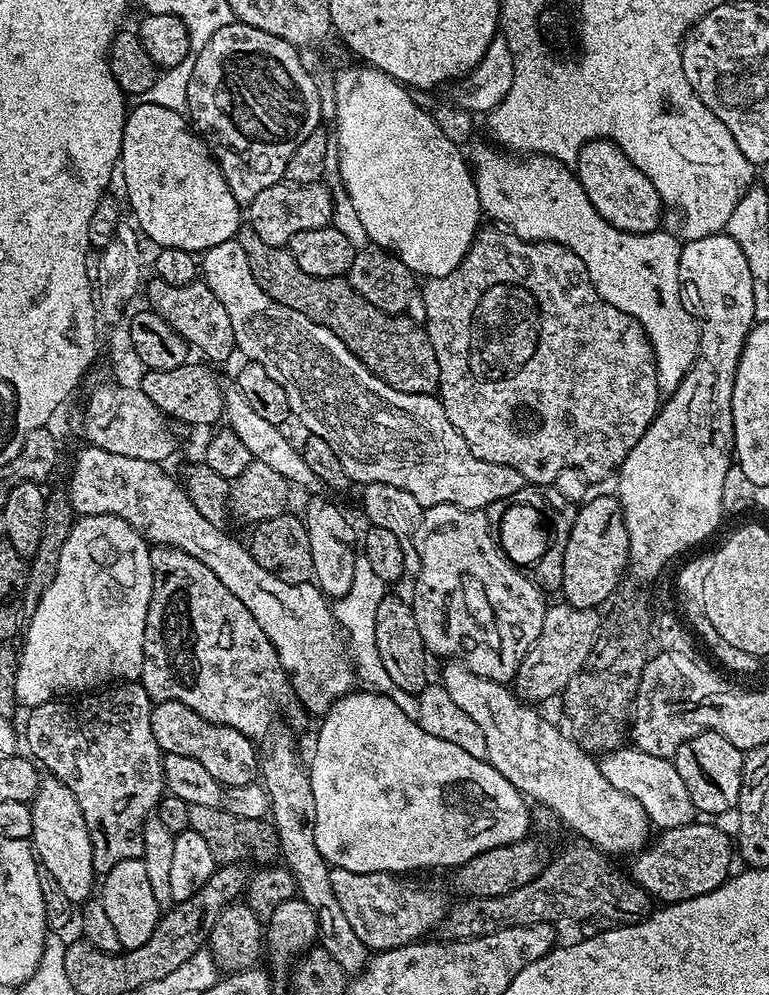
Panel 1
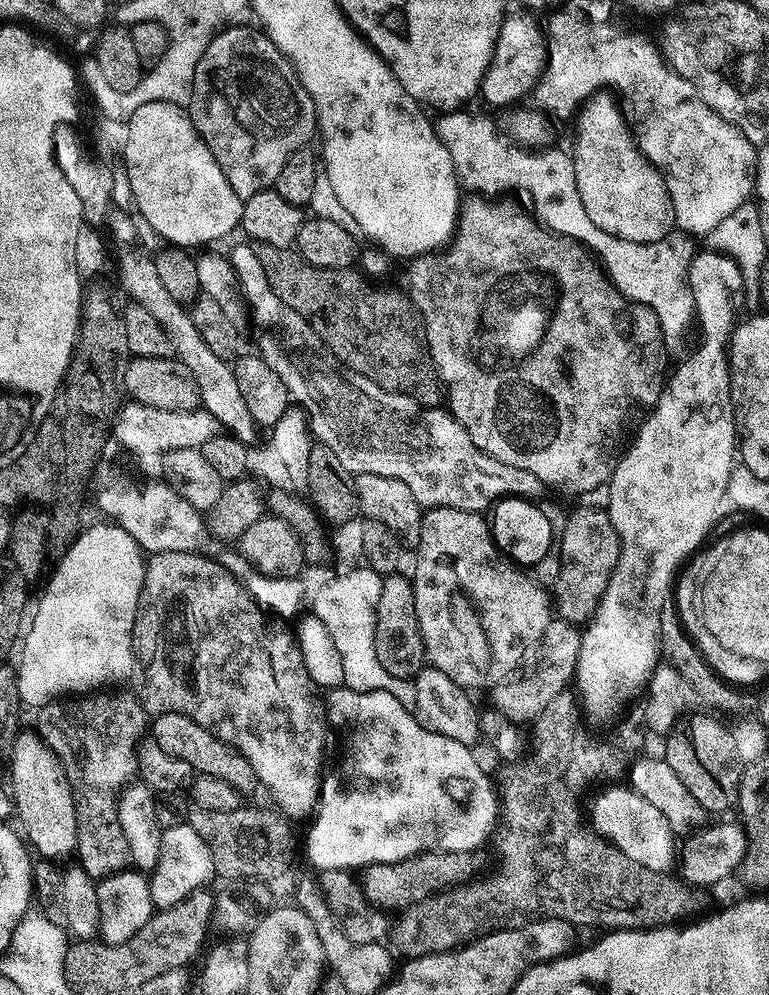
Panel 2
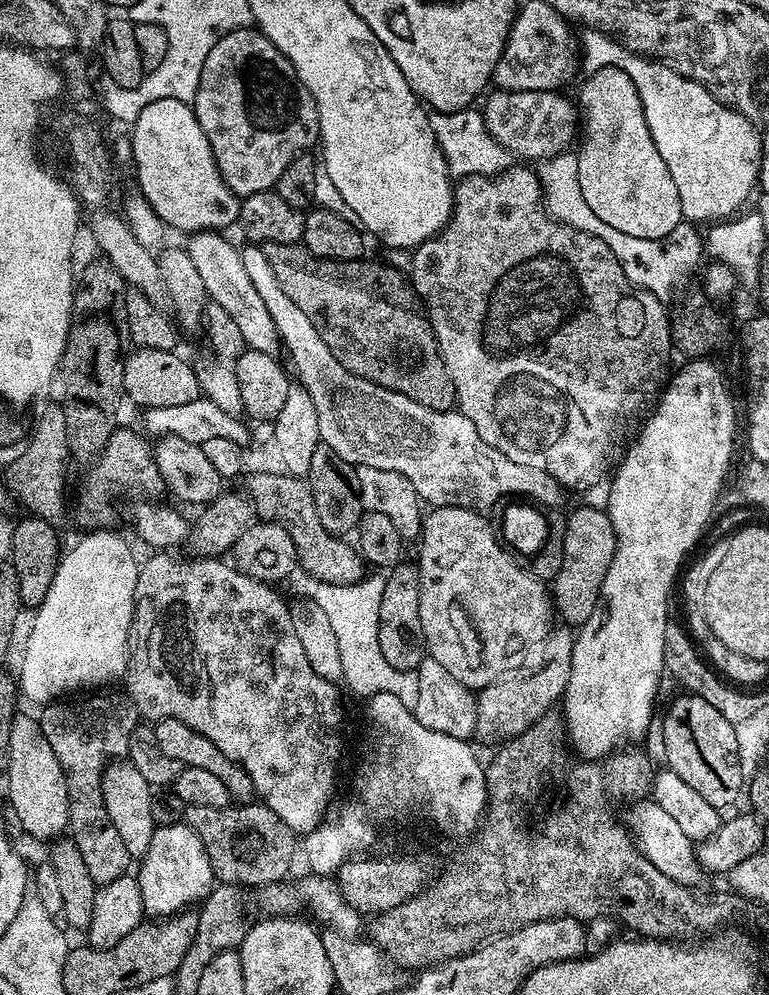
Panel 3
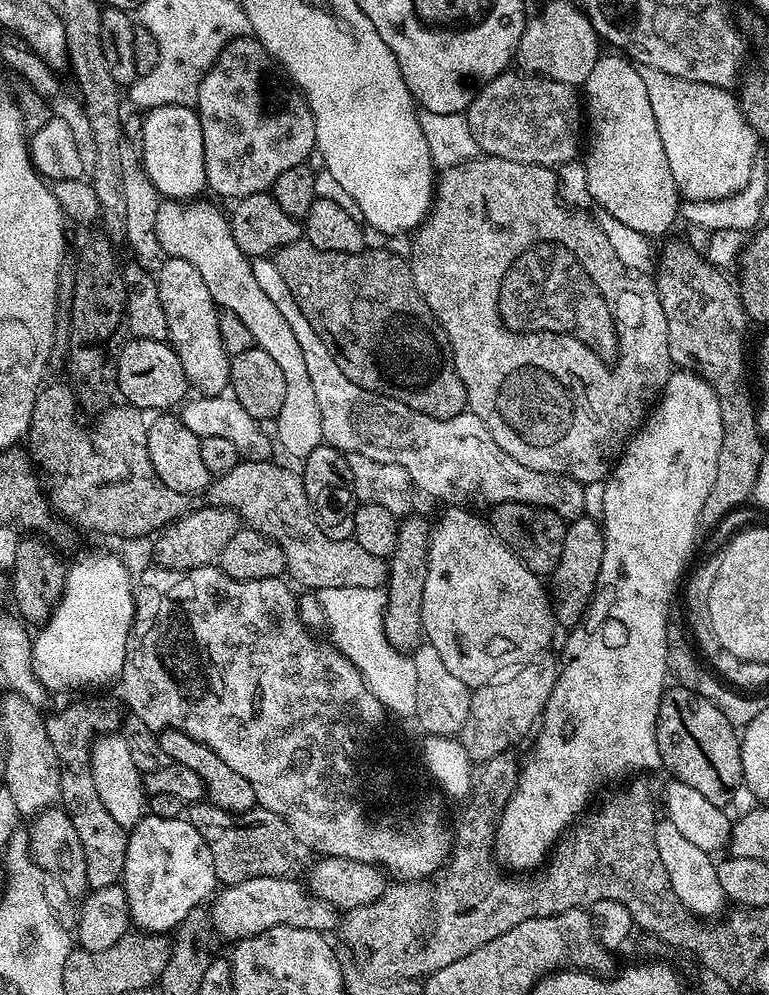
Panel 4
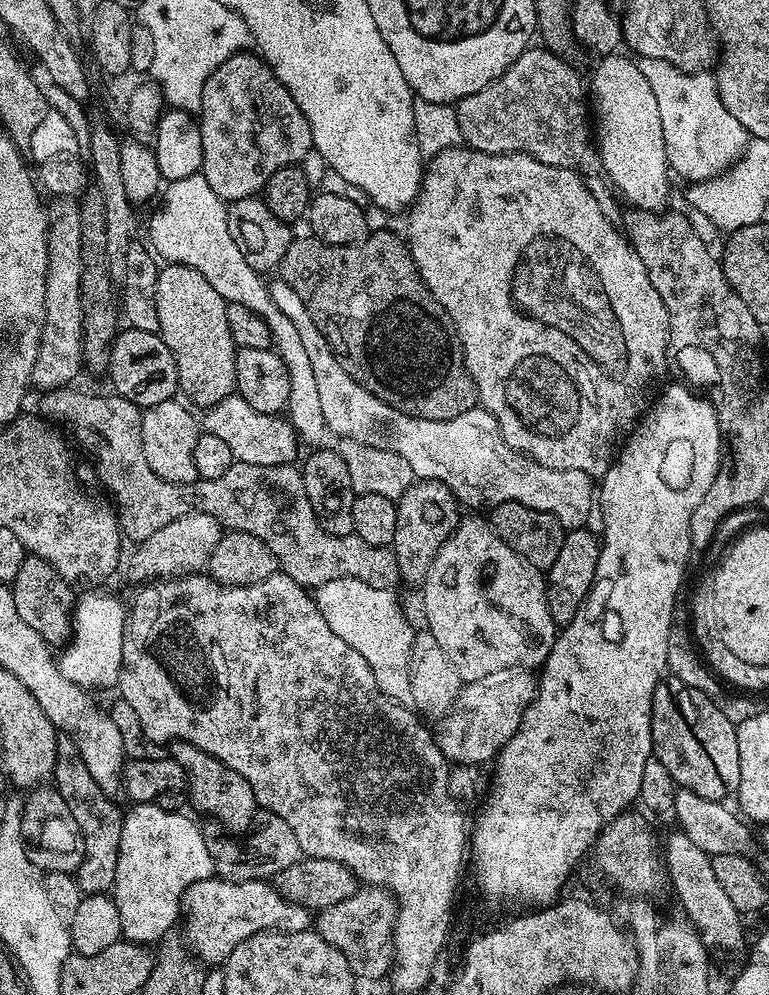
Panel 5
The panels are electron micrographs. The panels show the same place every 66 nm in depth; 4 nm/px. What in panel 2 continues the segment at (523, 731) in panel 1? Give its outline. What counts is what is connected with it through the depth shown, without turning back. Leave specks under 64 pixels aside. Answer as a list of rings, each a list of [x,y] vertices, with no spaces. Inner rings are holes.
[[[631,786],[623,787],[604,788],[593,798],[591,831],[626,854],[626,858],[646,866],[652,872],[661,873],[668,864],[668,856],[673,857],[678,850],[677,845],[672,845],[673,830],[666,818],[662,818],[662,814],[646,802],[646,798],[642,798]]]

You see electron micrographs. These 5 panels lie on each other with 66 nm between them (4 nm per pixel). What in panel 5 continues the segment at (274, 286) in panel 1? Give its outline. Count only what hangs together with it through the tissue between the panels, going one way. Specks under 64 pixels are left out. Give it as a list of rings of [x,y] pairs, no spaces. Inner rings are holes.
[[[392,230],[373,231],[365,240],[357,244],[324,244],[315,238],[293,239],[291,246],[280,260],[279,275],[296,291],[298,298],[306,306],[306,310],[310,310],[310,318],[314,318],[314,326],[318,326],[318,330],[322,330],[322,334],[328,340],[328,345],[331,346],[342,370],[346,370],[346,374],[350,374],[350,378],[354,378],[354,382],[358,382],[366,390],[370,390],[370,394],[374,394],[382,402],[411,416],[427,420],[458,418],[458,414],[466,414],[466,410],[477,407],[476,387],[464,365],[464,356],[460,353],[459,344],[456,343],[456,332],[452,329],[451,320],[448,319],[448,315],[442,310],[440,303],[433,298],[428,287],[422,282],[416,264],[412,261],[412,255],[408,253],[407,243],[401,237],[399,240],[393,232]]]

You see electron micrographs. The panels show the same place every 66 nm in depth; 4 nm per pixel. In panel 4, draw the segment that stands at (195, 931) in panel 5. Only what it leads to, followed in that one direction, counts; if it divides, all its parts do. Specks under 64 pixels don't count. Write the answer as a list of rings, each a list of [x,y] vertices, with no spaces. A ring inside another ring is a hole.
[[[263,876],[221,887],[210,904],[213,929],[217,933],[220,931],[229,942],[243,940],[245,936],[265,932],[274,926],[298,926],[325,934],[335,933],[338,928],[337,909],[309,892],[301,881],[299,884],[292,879],[288,876]]]

